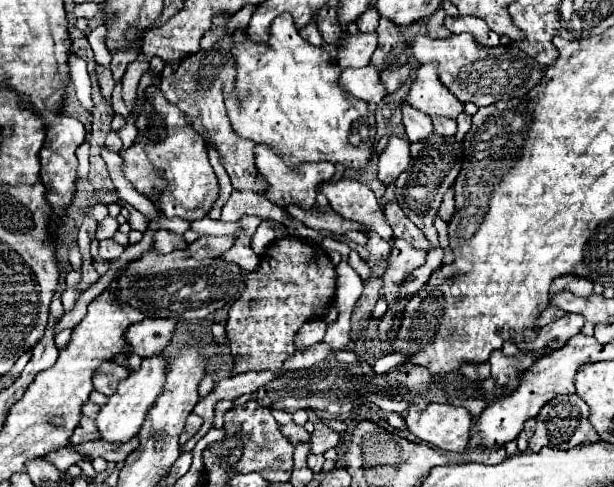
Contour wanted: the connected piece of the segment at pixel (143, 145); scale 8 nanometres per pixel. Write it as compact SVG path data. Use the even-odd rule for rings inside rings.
M147 87L145 95L153 107L153 113L161 121L161 131L165 133L165 137L153 139L155 129L139 133L131 147L121 151L123 175L141 195L151 199L165 217L197 221L211 211L211 203L219 195L219 183L209 163L207 145L203 137L187 123L185 113L161 95L159 87Z

